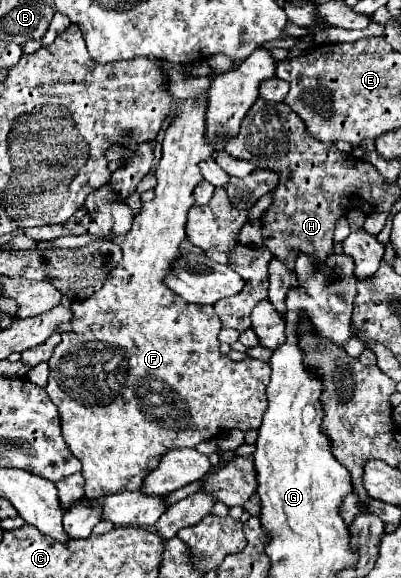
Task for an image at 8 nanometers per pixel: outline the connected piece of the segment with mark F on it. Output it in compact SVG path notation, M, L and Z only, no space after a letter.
M206 95L202 97L202 101L198 105L192 105L192 101L180 101L178 109L180 109L178 117L174 119L174 123L168 127L168 131L164 135L162 159L160 159L160 163L156 167L156 179L158 179L158 185L154 189L156 197L152 201L144 203L140 215L134 217L132 227L130 227L130 231L126 235L118 235L118 237L106 239L106 241L116 243L122 249L124 257L118 263L118 267L106 277L104 287L98 293L94 293L92 297L88 297L84 301L72 303L72 313L74 313L72 329L62 333L62 341L58 343L58 347L54 349L54 353L52 353L50 361L48 361L50 375L48 375L46 391L48 391L50 399L58 407L64 441L66 441L68 449L72 451L72 455L82 463L82 475L84 475L84 481L86 481L84 493L86 493L88 499L100 499L104 495L114 495L114 493L122 493L122 491L138 491L142 481L148 475L146 467L158 467L162 455L172 451L172 449L196 447L198 443L202 443L206 439L212 439L216 435L222 435L224 431L230 431L230 429L242 429L242 431L258 429L258 425L262 423L262 415L266 411L266 405L268 405L268 401L266 401L266 385L270 381L270 365L264 363L264 361L258 361L258 359L248 359L248 357L242 359L242 361L230 361L226 355L222 355L220 349L218 349L218 345L220 345L218 331L220 331L222 323L218 321L218 315L214 313L214 309L210 305L188 305L188 303L184 303L178 295L174 295L164 285L164 277L168 275L168 271L174 265L174 261L178 261L178 257L180 257L178 247L180 247L182 239L186 239L186 215L188 215L188 209L194 205L192 191L204 179L200 169L198 169L198 163L208 159L214 153L214 147L210 147L210 143L206 141L206 135L204 135L206 133L206 119L204 119Z

